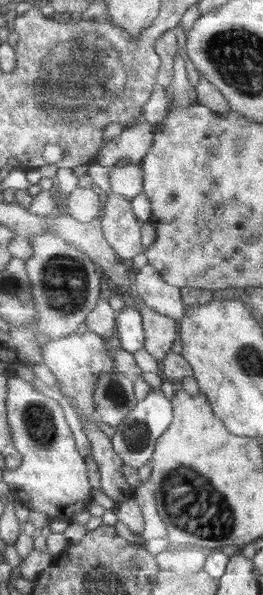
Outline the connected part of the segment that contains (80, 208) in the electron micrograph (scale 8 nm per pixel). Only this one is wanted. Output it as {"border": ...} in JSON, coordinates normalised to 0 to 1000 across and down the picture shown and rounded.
{"border":[[[285,314],[262,326],[262,361],[308,375],[357,370],[388,351],[388,328],[361,316]]]}

